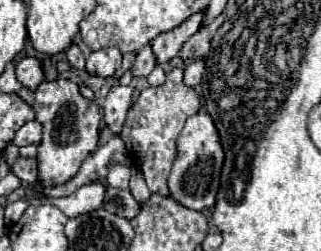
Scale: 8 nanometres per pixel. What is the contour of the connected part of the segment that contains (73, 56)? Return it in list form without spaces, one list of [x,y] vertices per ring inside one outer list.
[[[72,43],[68,49],[66,49],[66,57],[68,57],[68,61],[70,61],[70,65],[74,65],[76,69],[84,69],[84,55],[82,55],[82,51],[78,49],[78,45],[76,43]]]

